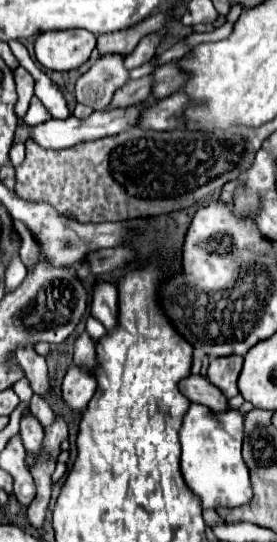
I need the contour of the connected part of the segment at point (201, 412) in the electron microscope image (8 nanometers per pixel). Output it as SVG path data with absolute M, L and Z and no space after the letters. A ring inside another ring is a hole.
M192 403L184 415L179 431L181 458L180 469L186 485L202 499L202 507L236 507L252 499L248 467L242 461L244 417L240 411L214 413L208 407Z

